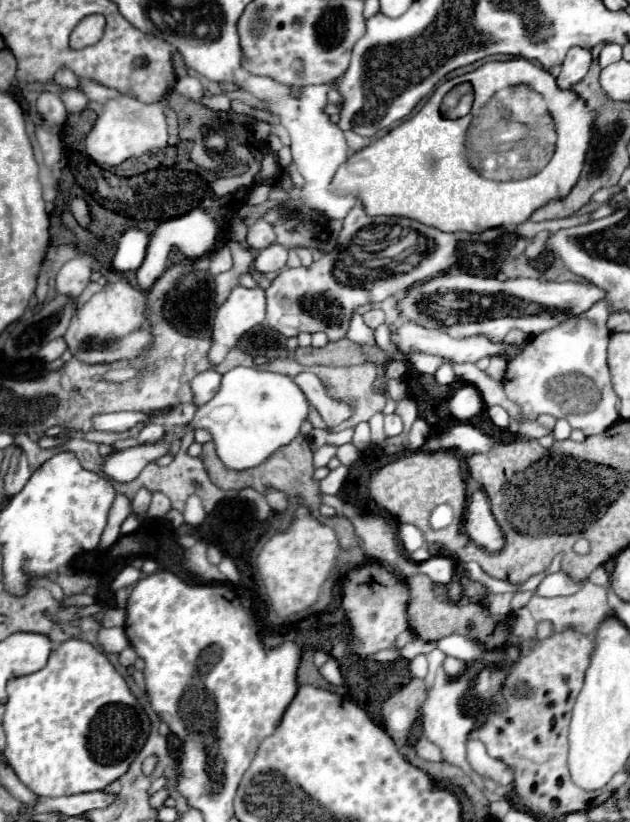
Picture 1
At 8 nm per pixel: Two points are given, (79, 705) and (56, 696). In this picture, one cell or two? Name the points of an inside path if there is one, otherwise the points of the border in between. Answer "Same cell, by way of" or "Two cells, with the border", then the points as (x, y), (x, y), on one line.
Same cell, by way of (64, 708)

